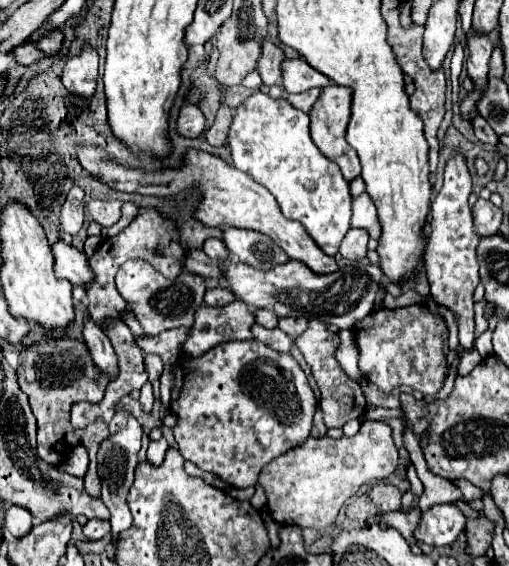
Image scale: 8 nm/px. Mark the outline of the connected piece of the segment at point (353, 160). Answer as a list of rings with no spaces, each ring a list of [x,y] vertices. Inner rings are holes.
[[[330,84],[322,90],[320,98],[316,100],[314,108],[310,110],[310,136],[312,142],[318,146],[318,150],[336,162],[344,174],[344,178],[350,182],[352,178],[360,176],[360,160],[356,158],[356,150],[352,150],[346,142],[346,126],[350,120],[350,108],[352,108],[352,90],[346,86]]]

